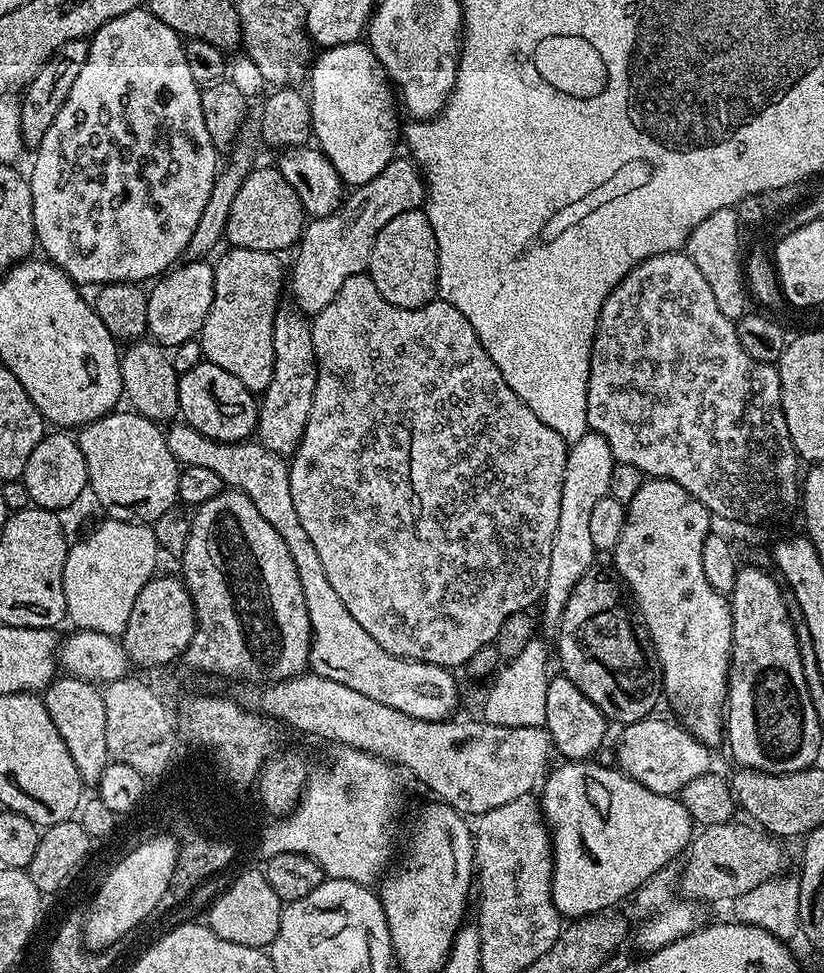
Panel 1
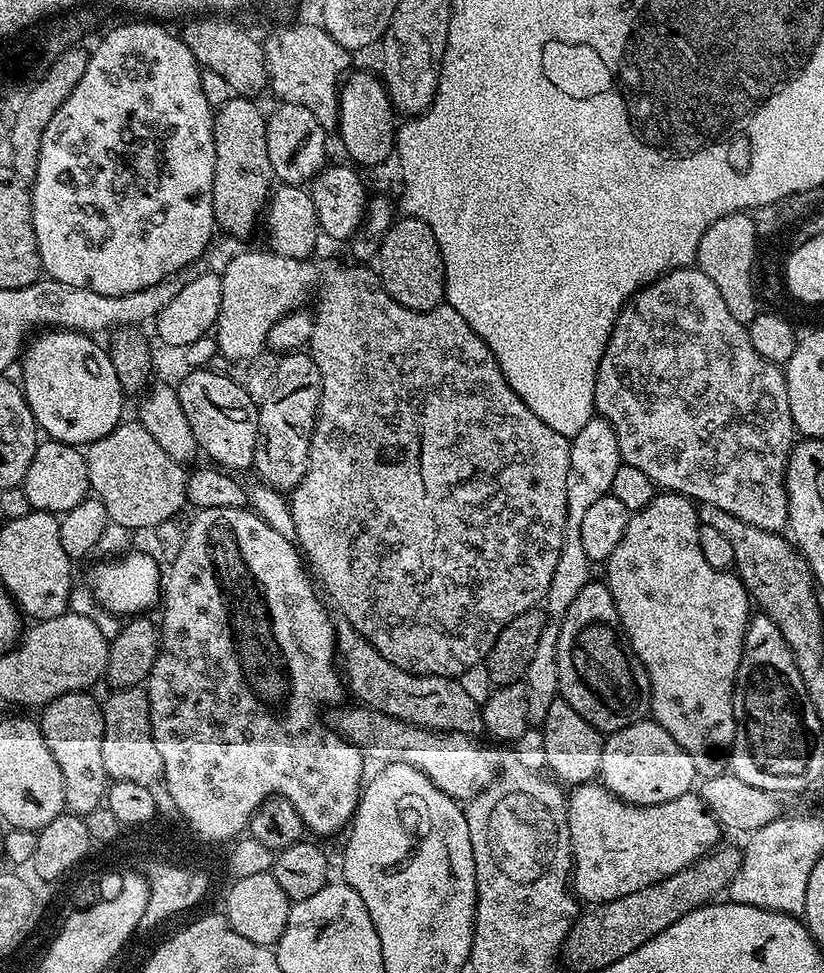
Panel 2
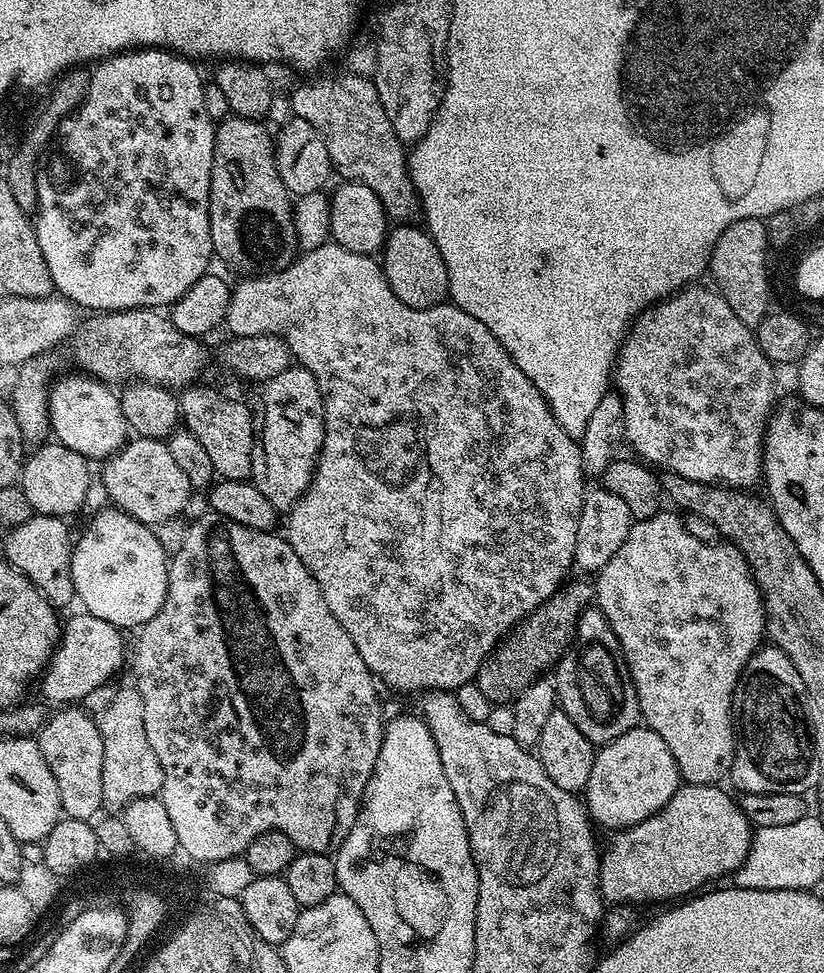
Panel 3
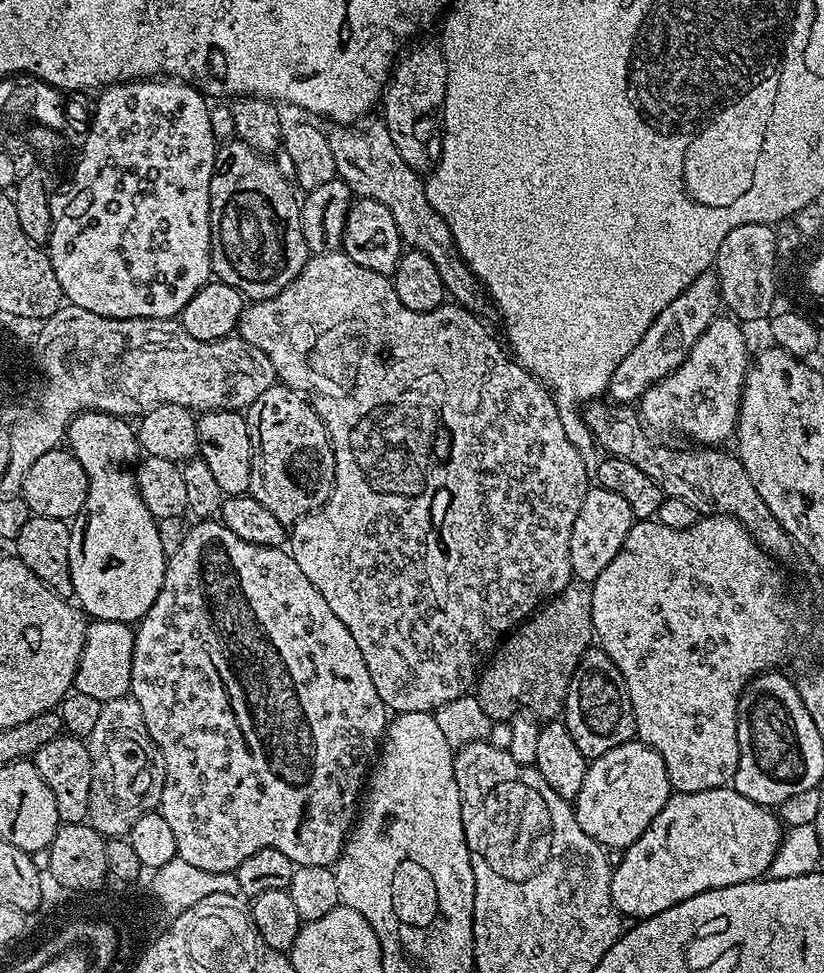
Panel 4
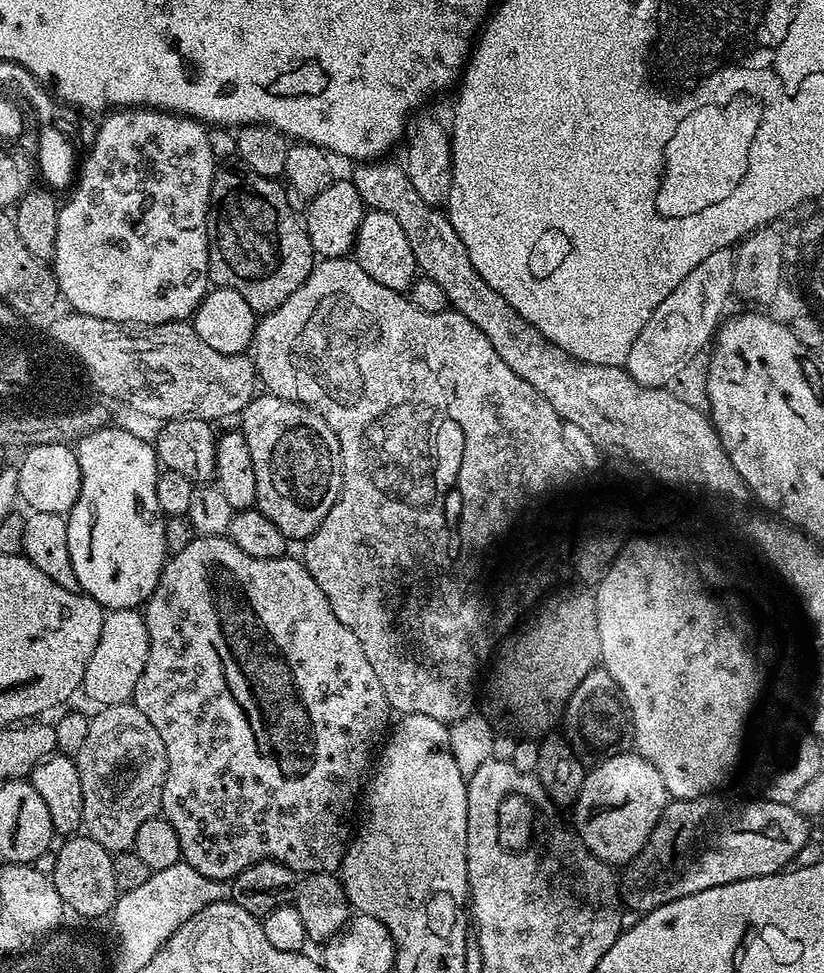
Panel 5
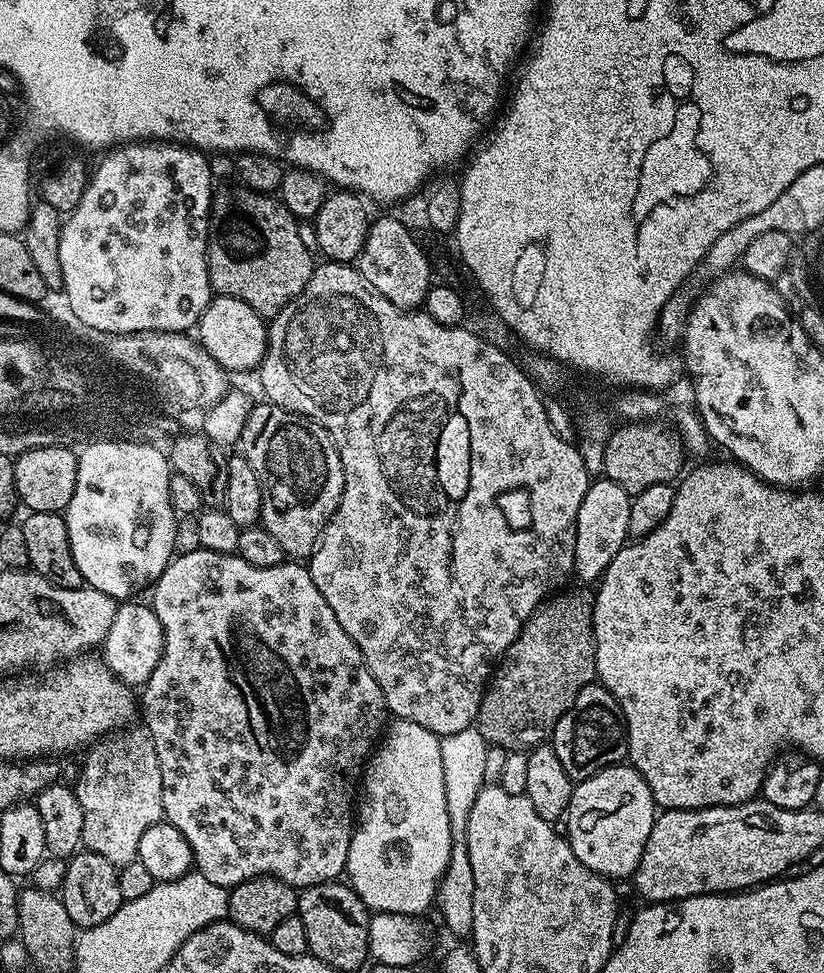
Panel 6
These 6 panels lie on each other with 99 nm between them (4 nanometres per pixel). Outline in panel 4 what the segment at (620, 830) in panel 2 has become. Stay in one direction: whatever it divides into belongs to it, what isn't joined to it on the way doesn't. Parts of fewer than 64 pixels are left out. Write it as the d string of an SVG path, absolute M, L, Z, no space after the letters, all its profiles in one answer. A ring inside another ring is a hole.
M731 786L697 792L673 791L666 806L654 818L654 822L629 848L612 869L612 897L621 917L633 916L633 921L649 920L662 910L670 910L694 894L708 892L712 888L725 888L747 880L759 880L769 871L782 839L782 824L771 807L742 798Z

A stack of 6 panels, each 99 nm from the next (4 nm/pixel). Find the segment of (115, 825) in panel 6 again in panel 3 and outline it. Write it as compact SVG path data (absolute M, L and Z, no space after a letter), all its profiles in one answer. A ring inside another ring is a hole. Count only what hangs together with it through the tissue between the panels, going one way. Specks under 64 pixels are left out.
M135 686L121 687L114 700L98 716L102 734L102 798L104 808L123 810L130 802L143 796L156 796L164 785L162 766L158 754L146 738L146 718L142 706L142 694Z

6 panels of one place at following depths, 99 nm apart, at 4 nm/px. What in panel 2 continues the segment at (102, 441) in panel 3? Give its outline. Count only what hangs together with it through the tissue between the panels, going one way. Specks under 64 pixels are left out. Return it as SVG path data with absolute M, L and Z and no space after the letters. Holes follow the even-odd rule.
M44 330L22 353L19 379L22 381L26 402L36 419L36 427L45 437L61 440L64 444L87 446L98 438L106 438L106 434L113 432L122 422L123 416L120 415L124 412L126 401L123 386L119 384L105 345L95 344L92 340L95 339L91 335L82 332Z

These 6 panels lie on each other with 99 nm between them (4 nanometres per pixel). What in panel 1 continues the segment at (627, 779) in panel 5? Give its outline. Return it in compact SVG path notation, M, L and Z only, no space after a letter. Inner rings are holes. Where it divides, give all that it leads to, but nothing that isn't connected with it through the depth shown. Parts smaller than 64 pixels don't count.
M649 718L623 725L616 744L616 760L621 772L654 790L654 794L676 796L698 774L706 774L713 767L709 745L696 740L687 728L668 720Z

